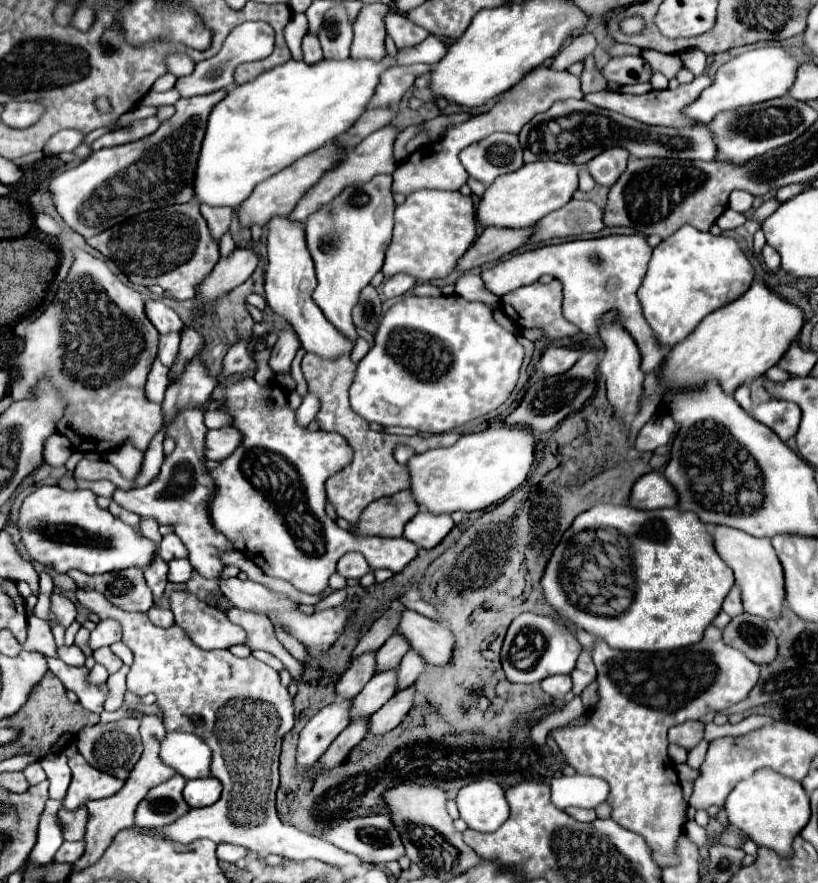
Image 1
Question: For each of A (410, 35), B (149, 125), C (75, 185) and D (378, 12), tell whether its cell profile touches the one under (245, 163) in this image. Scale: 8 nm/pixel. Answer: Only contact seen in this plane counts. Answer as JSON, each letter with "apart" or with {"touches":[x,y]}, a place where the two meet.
{"A":{"touches":[413,46]},"B":"apart","C":{"touches":[201,144]},"D":{"touches":[367,58]}}

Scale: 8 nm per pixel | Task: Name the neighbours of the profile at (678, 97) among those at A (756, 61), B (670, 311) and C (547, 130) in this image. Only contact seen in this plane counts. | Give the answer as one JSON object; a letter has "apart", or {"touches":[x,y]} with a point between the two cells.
{"A":{"touches":[693,102]},"B":"apart","C":{"touches":[632,117]}}

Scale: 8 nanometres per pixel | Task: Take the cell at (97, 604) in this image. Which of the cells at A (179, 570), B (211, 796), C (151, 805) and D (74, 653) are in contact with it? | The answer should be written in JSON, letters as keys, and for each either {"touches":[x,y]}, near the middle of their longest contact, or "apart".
{"A":"apart","B":{"touches":[219,796]},"C":{"touches":[163,825]},"D":"apart"}

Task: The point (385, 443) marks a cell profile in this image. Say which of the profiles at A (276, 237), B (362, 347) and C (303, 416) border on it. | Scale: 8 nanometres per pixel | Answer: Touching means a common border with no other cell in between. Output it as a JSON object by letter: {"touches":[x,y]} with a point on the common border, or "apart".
{"A":{"touches":[327,358]},"B":{"touches":[352,360]},"C":{"touches":[318,402]}}

